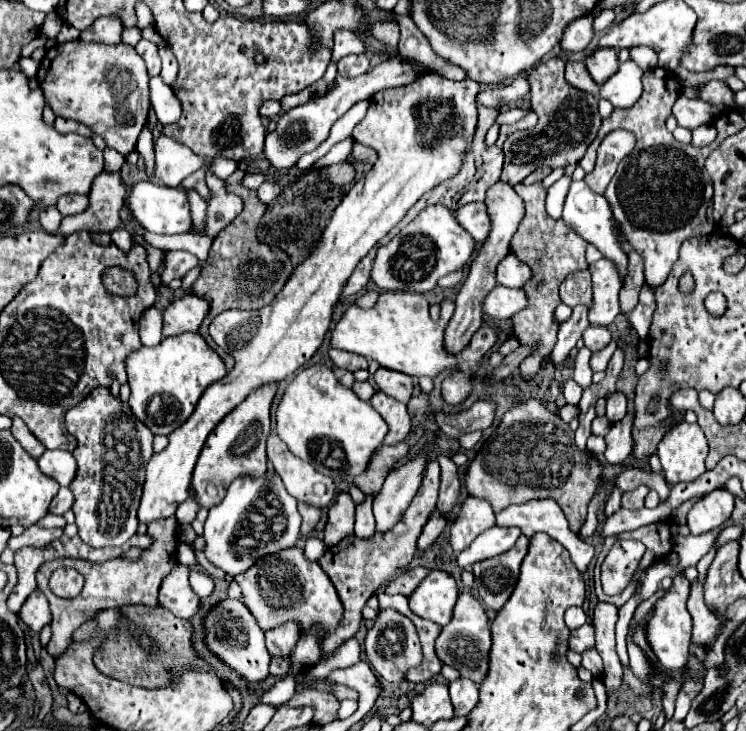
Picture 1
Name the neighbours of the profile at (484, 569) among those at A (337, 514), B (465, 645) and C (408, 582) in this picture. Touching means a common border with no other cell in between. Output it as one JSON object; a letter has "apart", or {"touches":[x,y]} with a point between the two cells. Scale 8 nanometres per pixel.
{"A":"apart","B":{"touches":[481,602]},"C":"apart"}

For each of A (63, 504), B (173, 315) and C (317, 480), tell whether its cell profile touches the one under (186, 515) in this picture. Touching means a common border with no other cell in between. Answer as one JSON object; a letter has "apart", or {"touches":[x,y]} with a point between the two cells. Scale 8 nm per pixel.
{"A":"apart","B":"apart","C":{"touches":[266,450]}}

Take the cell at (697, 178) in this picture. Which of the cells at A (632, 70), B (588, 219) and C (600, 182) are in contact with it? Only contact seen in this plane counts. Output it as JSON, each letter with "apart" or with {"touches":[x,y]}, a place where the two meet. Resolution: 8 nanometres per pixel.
{"A":{"touches":[639,96]},"B":{"touches":[610,207]},"C":{"touches":[621,160]}}

